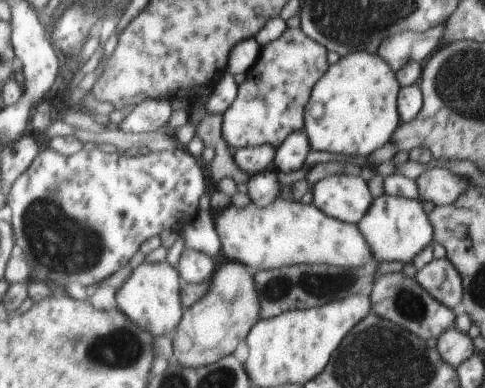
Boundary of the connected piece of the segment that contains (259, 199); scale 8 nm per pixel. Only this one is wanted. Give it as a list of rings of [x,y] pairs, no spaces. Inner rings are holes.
[[[267,168],[258,174],[251,175],[248,182],[246,196],[250,202],[257,207],[267,207],[273,200],[276,200],[280,194],[279,182],[277,182],[277,171],[273,168]]]

